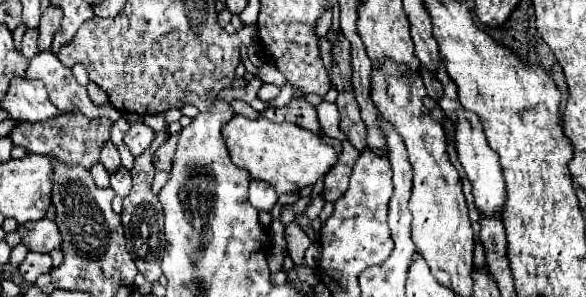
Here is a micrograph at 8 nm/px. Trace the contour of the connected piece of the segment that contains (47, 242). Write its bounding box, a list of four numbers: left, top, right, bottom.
[18,219,62,253]

